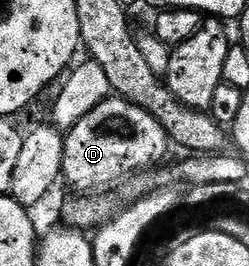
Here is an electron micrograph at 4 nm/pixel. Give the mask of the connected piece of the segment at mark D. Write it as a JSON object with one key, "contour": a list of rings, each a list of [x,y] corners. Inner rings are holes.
{"contour":[[[111,95],[67,130],[62,177],[80,191],[100,191],[123,174],[130,175],[160,162],[171,147],[165,127],[155,116],[123,96]]]}

